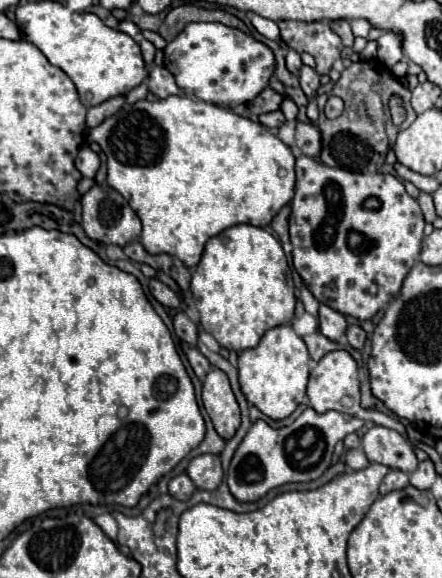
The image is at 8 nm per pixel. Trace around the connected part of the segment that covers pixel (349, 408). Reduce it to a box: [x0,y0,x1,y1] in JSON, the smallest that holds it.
[308,350,407,438]

